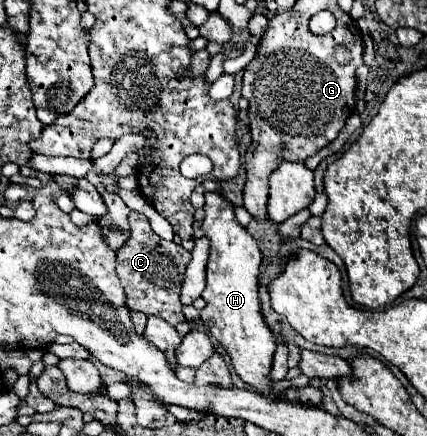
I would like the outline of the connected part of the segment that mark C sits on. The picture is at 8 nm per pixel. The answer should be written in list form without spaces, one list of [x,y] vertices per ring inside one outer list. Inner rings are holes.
[[[133,211],[129,215],[129,225],[131,225],[131,237],[125,241],[121,251],[117,251],[117,275],[121,279],[127,297],[125,305],[145,315],[157,315],[171,325],[185,321],[185,315],[181,313],[179,287],[191,253],[185,251],[181,245],[165,241],[157,233],[153,233],[149,221],[141,213]],[[163,275],[167,275],[169,279]]]

